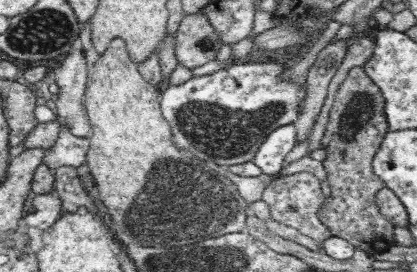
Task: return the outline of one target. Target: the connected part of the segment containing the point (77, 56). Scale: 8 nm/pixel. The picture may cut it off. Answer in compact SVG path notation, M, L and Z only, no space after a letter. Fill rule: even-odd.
M70 49L54 71L54 83L58 86L56 100L52 104L59 121L64 123L76 137L88 138L91 125L83 105L84 91L88 81L86 51Z

